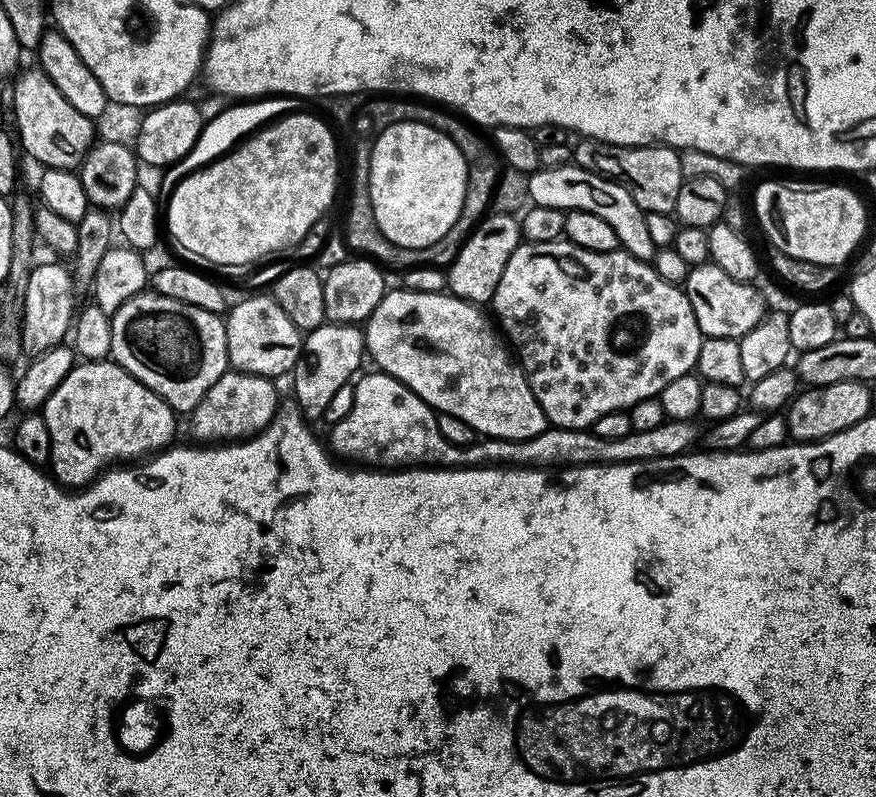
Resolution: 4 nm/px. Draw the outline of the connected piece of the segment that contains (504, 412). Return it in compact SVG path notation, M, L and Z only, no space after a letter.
M405 286L398 288L397 292L385 291L382 302L378 302L362 328L367 355L379 371L410 386L410 390L414 390L414 394L418 394L418 398L425 400L437 413L445 412L454 418L462 418L462 422L470 425L481 437L525 440L550 427L542 406L538 406L538 398L534 398L534 390L530 390L524 369L506 347L493 321L488 321L477 305L447 291L422 293Z

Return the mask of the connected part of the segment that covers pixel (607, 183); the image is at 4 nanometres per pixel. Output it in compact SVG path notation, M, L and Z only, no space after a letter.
M575 162L557 168L541 168L531 173L530 201L538 206L554 206L565 210L590 210L590 214L598 214L618 234L620 248L639 260L651 261L658 247L649 235L644 211L630 198L630 190L623 188L618 182L607 180L596 172L582 170Z

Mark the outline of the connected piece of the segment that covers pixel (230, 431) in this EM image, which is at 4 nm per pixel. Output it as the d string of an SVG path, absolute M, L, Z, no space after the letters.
M229 370L206 390L202 402L190 413L192 432L200 442L239 442L257 436L263 428L277 419L276 388L266 376Z

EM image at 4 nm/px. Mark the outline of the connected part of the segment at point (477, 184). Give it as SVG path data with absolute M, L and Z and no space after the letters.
M412 102L409 106L407 115L412 118L418 117L423 124L434 126L440 132L445 132L450 139L462 150L466 158L468 167L468 185L466 186L466 198L462 202L462 214L458 214L458 222L446 230L438 242L434 242L428 248L410 248L412 254L412 266L447 266L451 264L452 259L458 254L458 250L464 244L465 240L472 235L477 224L484 219L492 203L492 195L496 189L496 183L502 171L502 160L494 147L493 141L486 135L479 136L477 129L473 127L467 119L461 118L455 111L449 110L444 106L433 106L431 103Z

